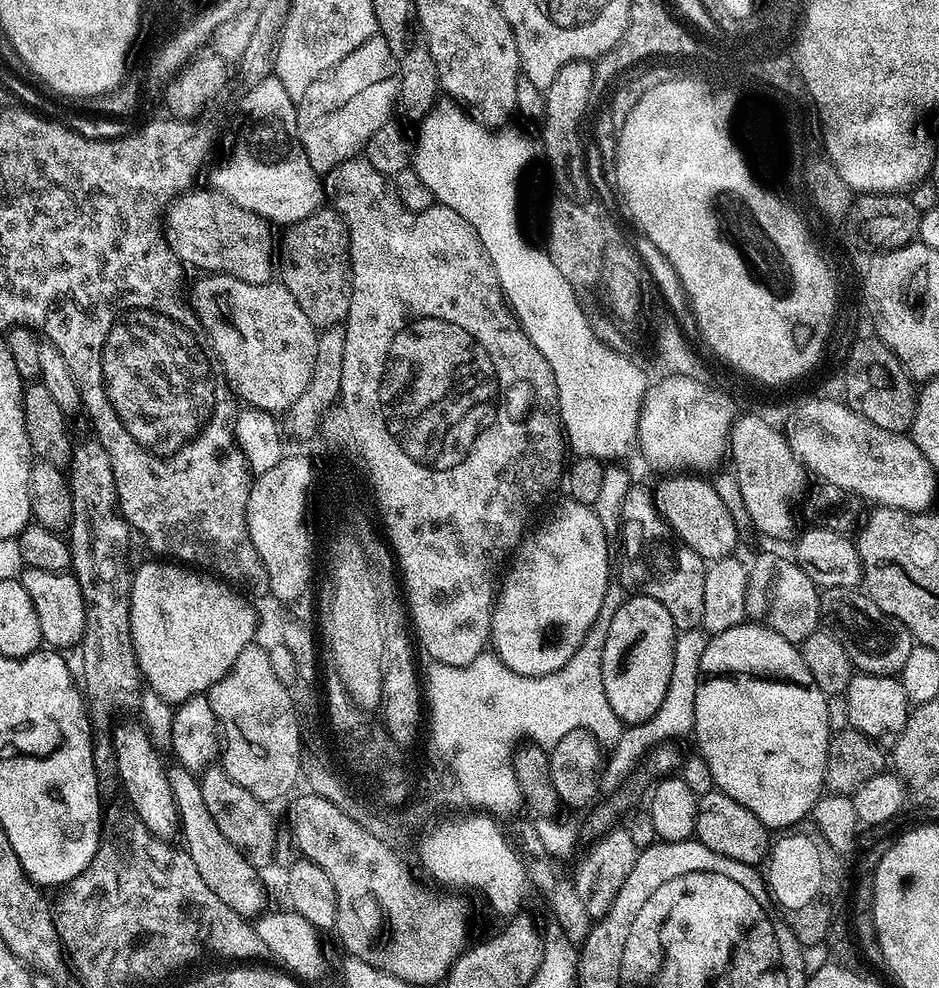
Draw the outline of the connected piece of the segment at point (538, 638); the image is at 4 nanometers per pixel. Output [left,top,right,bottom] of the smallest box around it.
[491,502,610,676]

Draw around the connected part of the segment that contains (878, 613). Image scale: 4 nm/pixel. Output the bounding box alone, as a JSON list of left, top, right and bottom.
[820,588,914,676]

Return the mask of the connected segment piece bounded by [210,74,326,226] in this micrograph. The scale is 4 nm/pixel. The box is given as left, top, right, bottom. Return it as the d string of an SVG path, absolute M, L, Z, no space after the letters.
M274 74L263 78L238 100L238 106L239 114L245 115L248 121L244 124L244 140L240 140L240 148L235 148L236 156L224 168L211 169L211 187L273 226L291 226L320 211L326 195L321 173L308 161L295 135L288 128L280 128L284 116L292 118L296 112L295 103L286 94L282 82Z

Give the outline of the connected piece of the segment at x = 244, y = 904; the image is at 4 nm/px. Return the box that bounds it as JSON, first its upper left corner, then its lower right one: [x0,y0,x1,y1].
[168,766,269,918]

